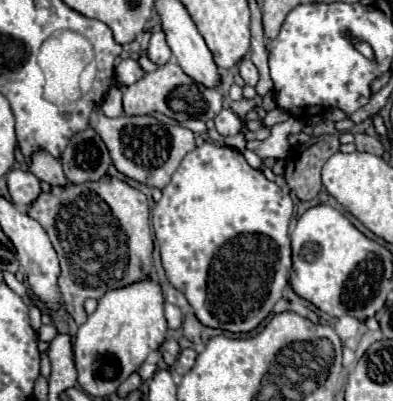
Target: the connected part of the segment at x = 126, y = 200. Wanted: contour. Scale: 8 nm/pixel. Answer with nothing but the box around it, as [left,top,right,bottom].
[28,176,154,324]

